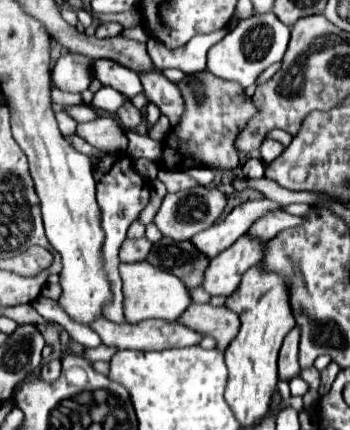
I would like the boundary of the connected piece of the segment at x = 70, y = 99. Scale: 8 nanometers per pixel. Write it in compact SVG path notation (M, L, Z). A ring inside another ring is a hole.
M53 87L53 103L59 105L59 107L65 107L65 105L79 105L79 103L81 103L81 97L75 95L75 93L59 91L57 87Z

